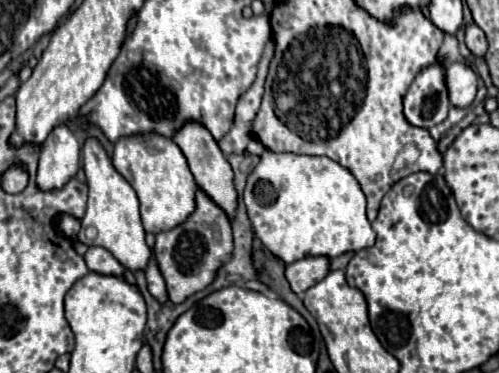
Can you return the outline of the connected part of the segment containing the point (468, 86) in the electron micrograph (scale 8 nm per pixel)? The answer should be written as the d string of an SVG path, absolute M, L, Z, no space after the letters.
M453 62L445 68L445 84L449 92L449 102L453 106L465 108L473 102L477 92L477 76L475 72L461 62Z

